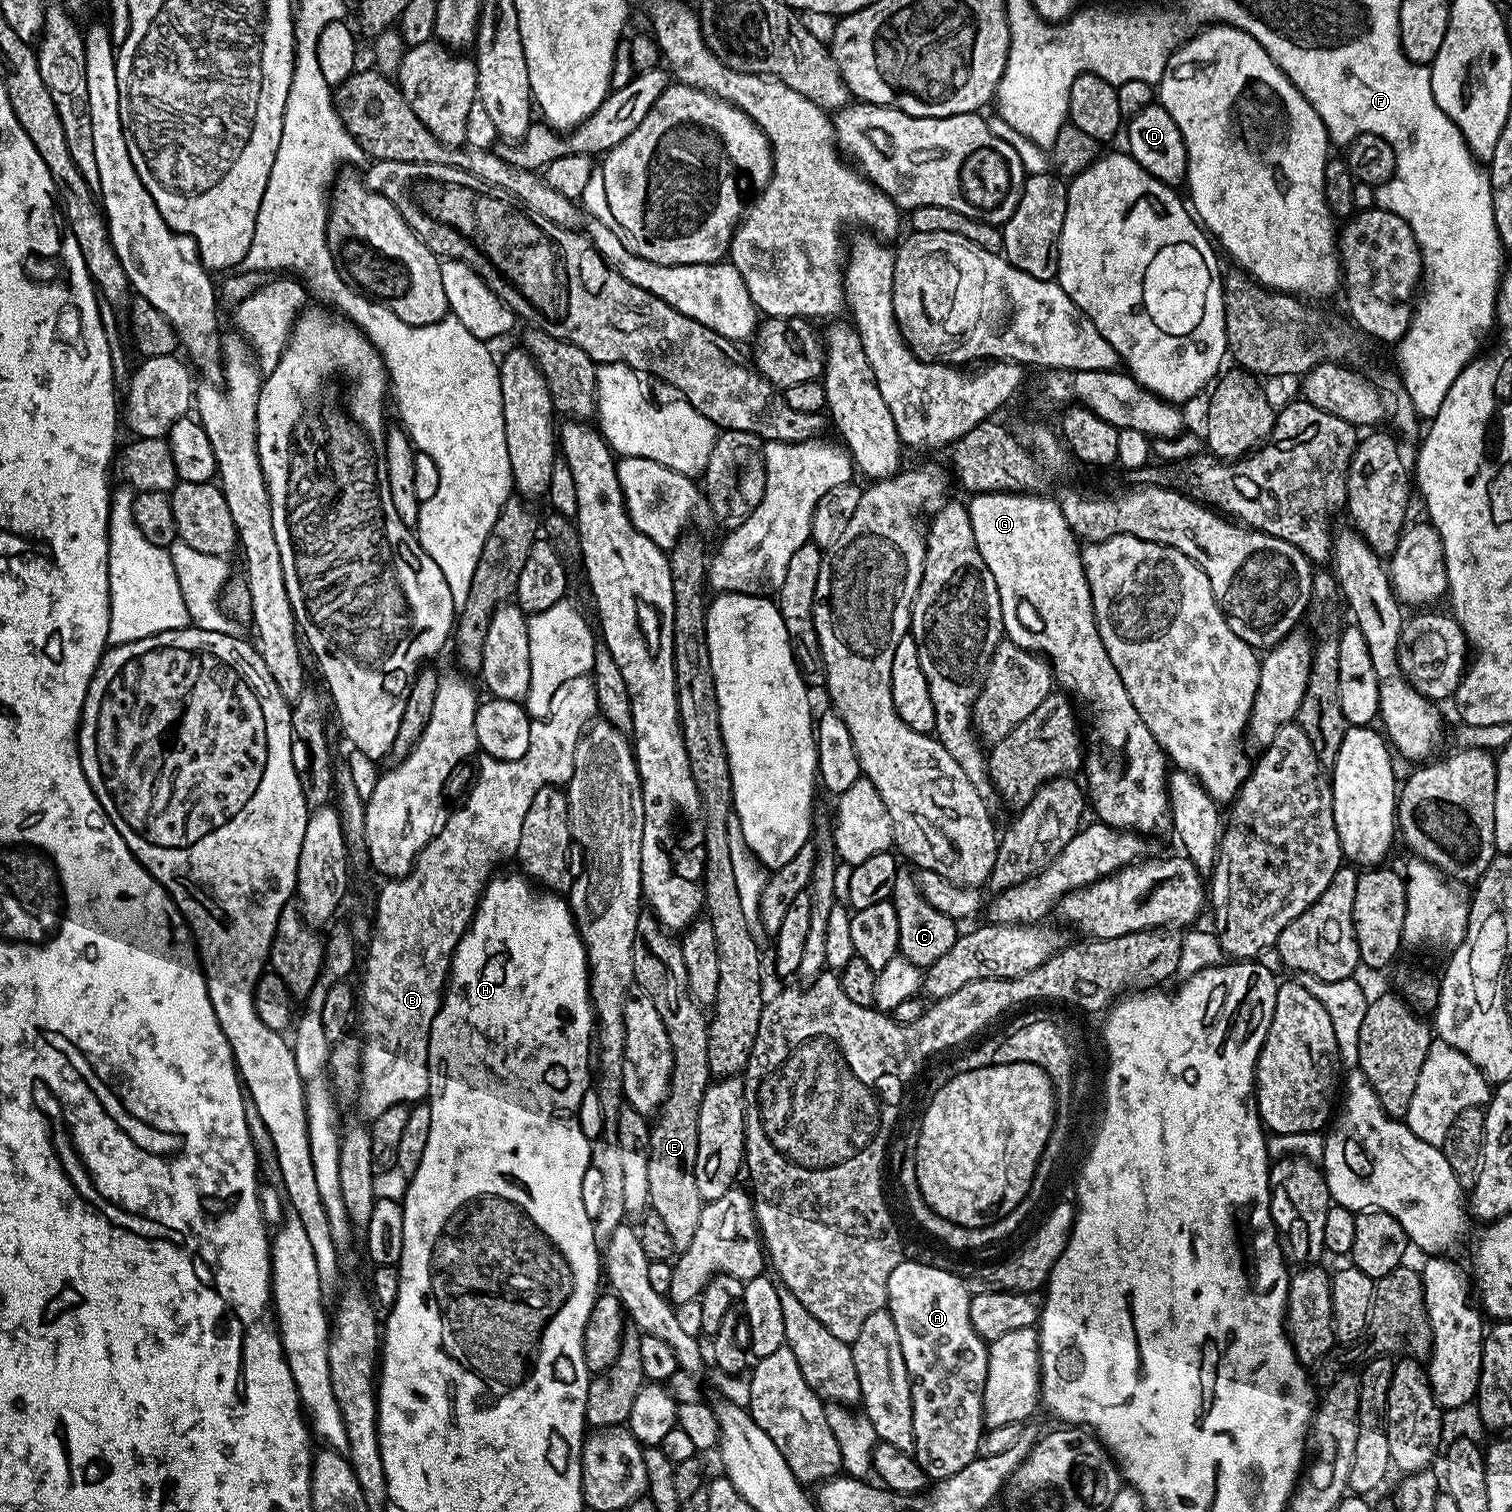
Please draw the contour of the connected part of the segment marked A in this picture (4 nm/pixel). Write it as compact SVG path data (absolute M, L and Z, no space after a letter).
M912 1258L901 1259L898 1266L890 1274L888 1283L888 1303L886 1310L894 1318L894 1326L898 1330L898 1342L902 1346L902 1358L906 1362L908 1379L912 1382L912 1417L914 1418L914 1442L916 1443L915 1457L918 1466L924 1471L925 1477L929 1481L935 1482L950 1478L950 1474L958 1474L962 1466L966 1466L971 1460L975 1460L982 1448L982 1441L986 1431L984 1423L984 1407L982 1406L982 1394L986 1386L986 1370L988 1369L988 1344L970 1326L970 1302L972 1296L968 1288L955 1276L955 1271L947 1268L935 1268L931 1264L921 1264L919 1259Z

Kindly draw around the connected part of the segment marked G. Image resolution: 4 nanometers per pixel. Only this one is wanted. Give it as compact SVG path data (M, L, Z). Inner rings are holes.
M978 492L966 504L970 526L974 526L978 554L982 554L982 562L986 562L990 574L994 574L994 586L998 586L1004 636L1018 646L1039 652L1047 658L1055 683L1077 701L1080 699L1088 703L1092 729L1086 732L1088 745L1082 772L1088 775L1086 788L1090 793L1091 807L1092 804L1096 807L1095 819L1111 828L1129 832L1168 832L1172 823L1168 798L1170 761L1154 734L1150 734L1150 726L1142 722L1142 714L1134 710L1134 702L1130 694L1126 694L1126 686L1122 686L1122 674L1118 674L1114 662L1110 662L1110 654L1106 654L1102 634L1098 634L1096 625L1081 541L1066 522L1059 503L1044 495L1031 492Z

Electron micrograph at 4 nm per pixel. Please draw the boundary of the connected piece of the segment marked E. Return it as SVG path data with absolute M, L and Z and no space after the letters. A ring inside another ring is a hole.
M651 914L641 915L634 934L634 974L635 983L654 1001L658 1014L662 1018L662 1026L666 1026L666 1034L672 1047L672 1073L670 1086L664 1099L664 1105L655 1113L651 1121L650 1134L650 1208L662 1218L670 1238L674 1238L677 1253L682 1253L694 1242L694 1234L698 1230L698 1218L702 1218L702 1210L706 1201L698 1194L698 1178L694 1178L694 1162L698 1162L698 1114L702 1106L702 1098L710 1083L709 1055L707 1038L709 1017L705 1009L696 1003L690 994L690 982L686 978L686 962L682 960L680 940Z

